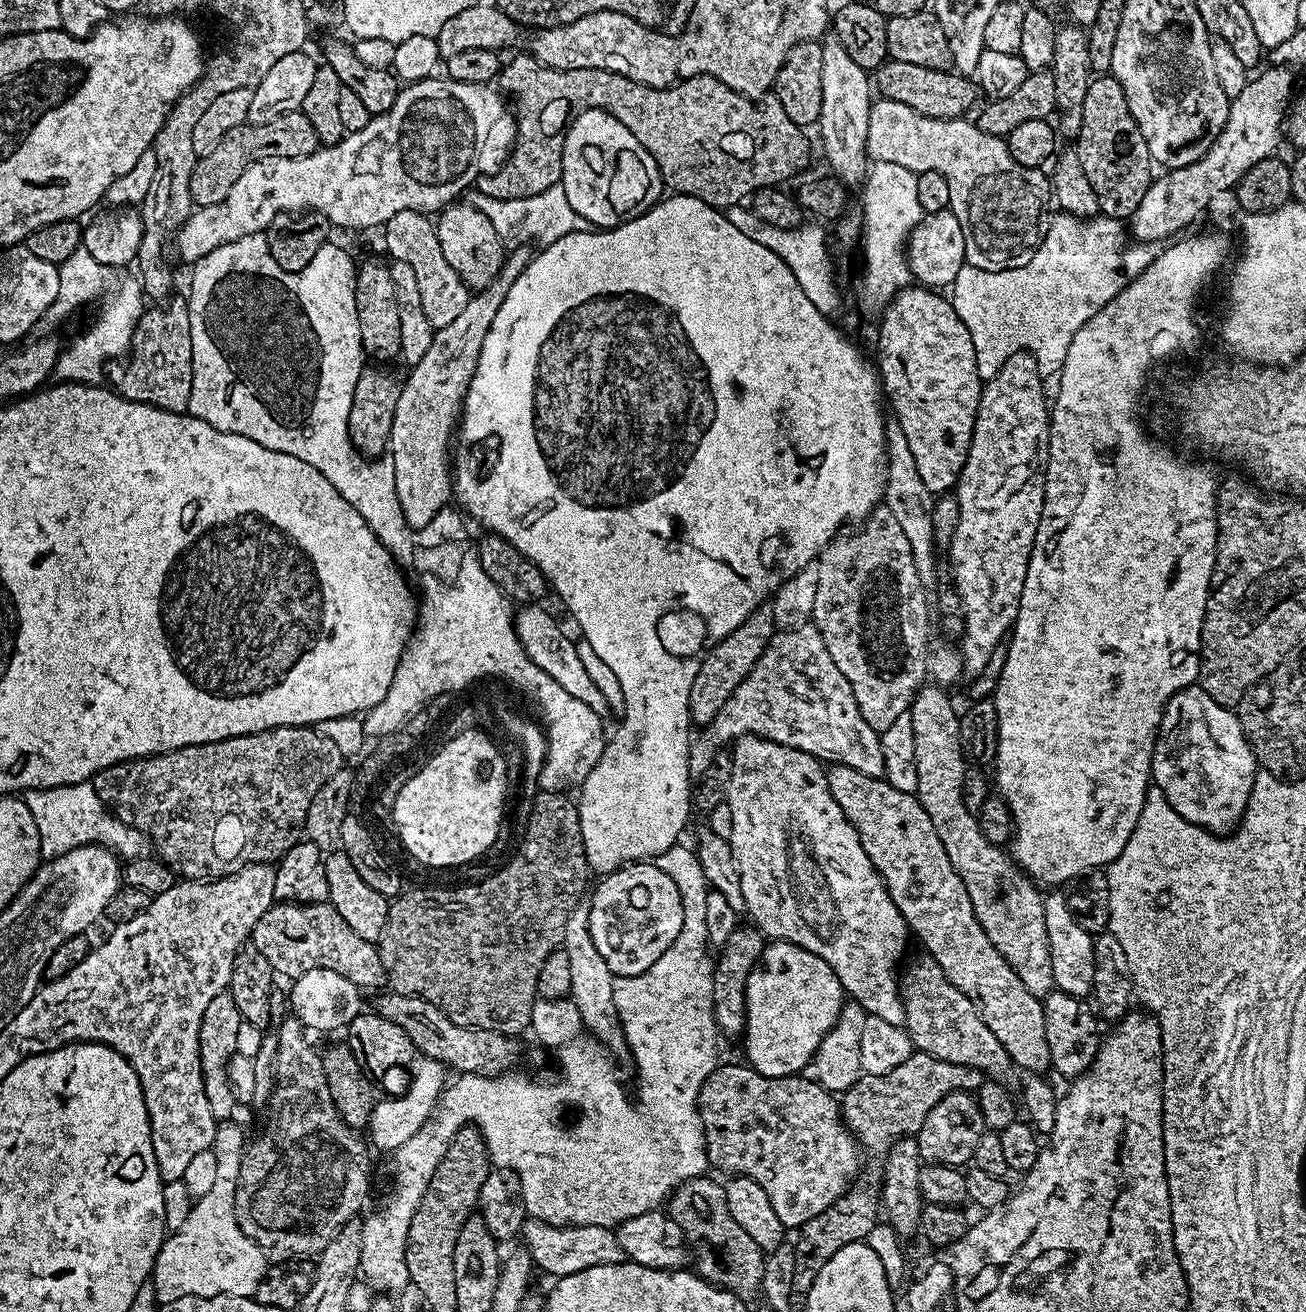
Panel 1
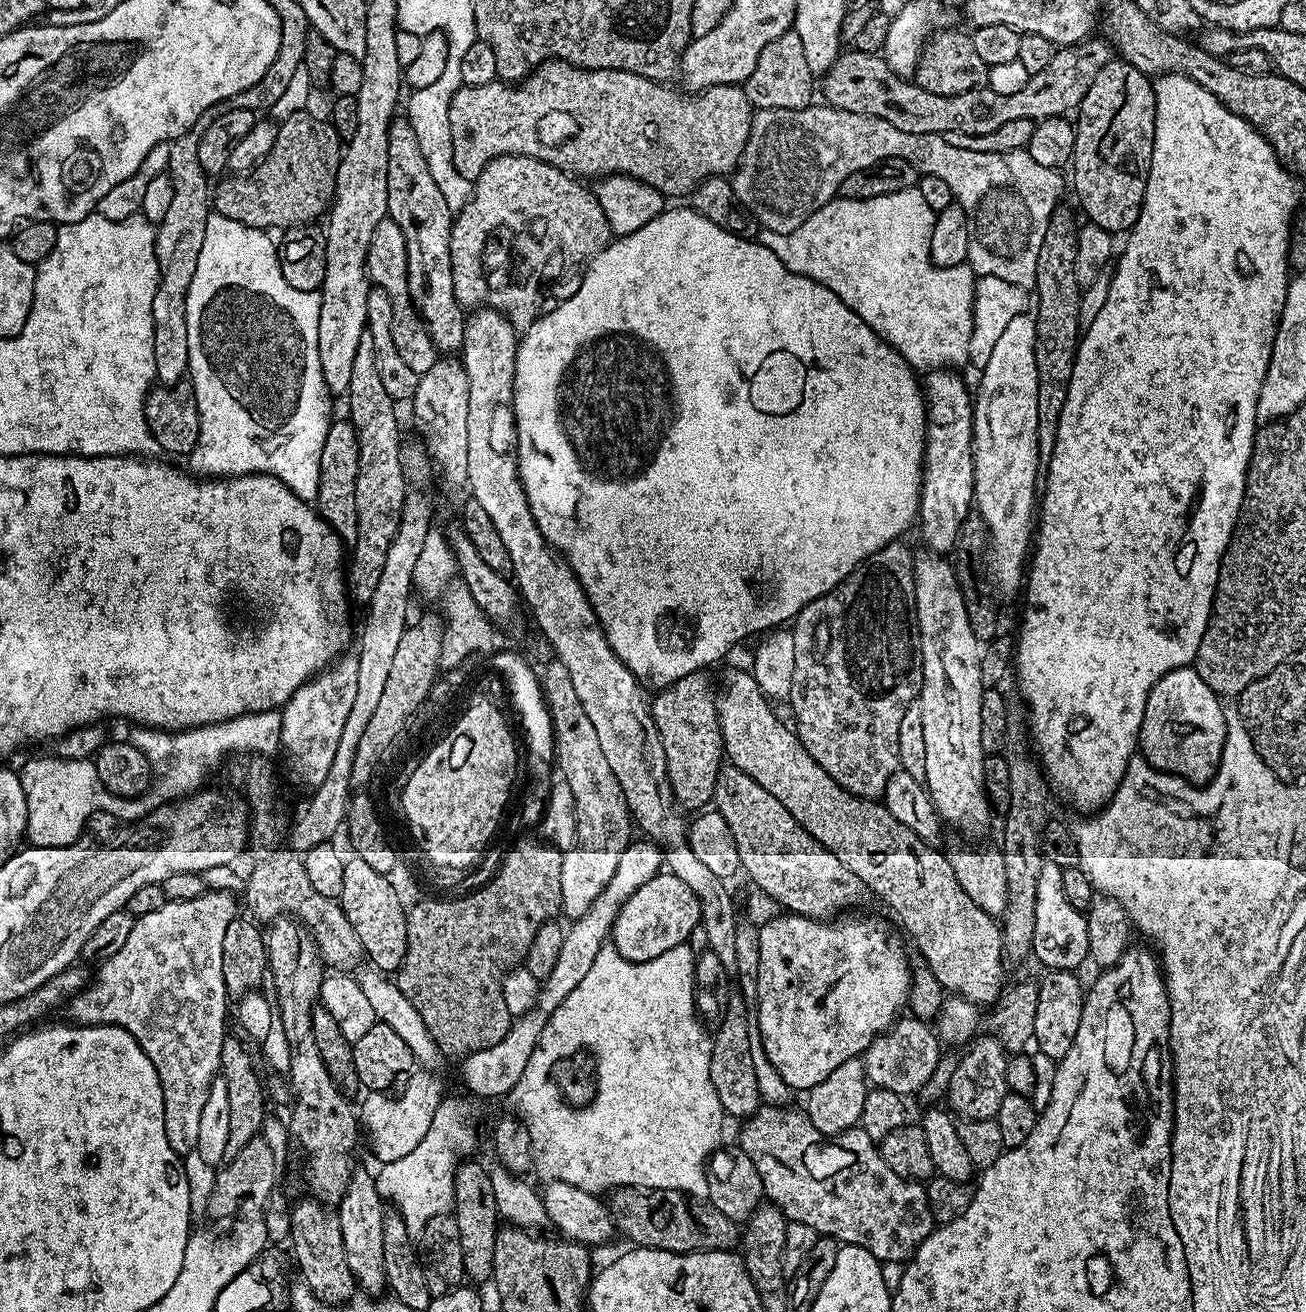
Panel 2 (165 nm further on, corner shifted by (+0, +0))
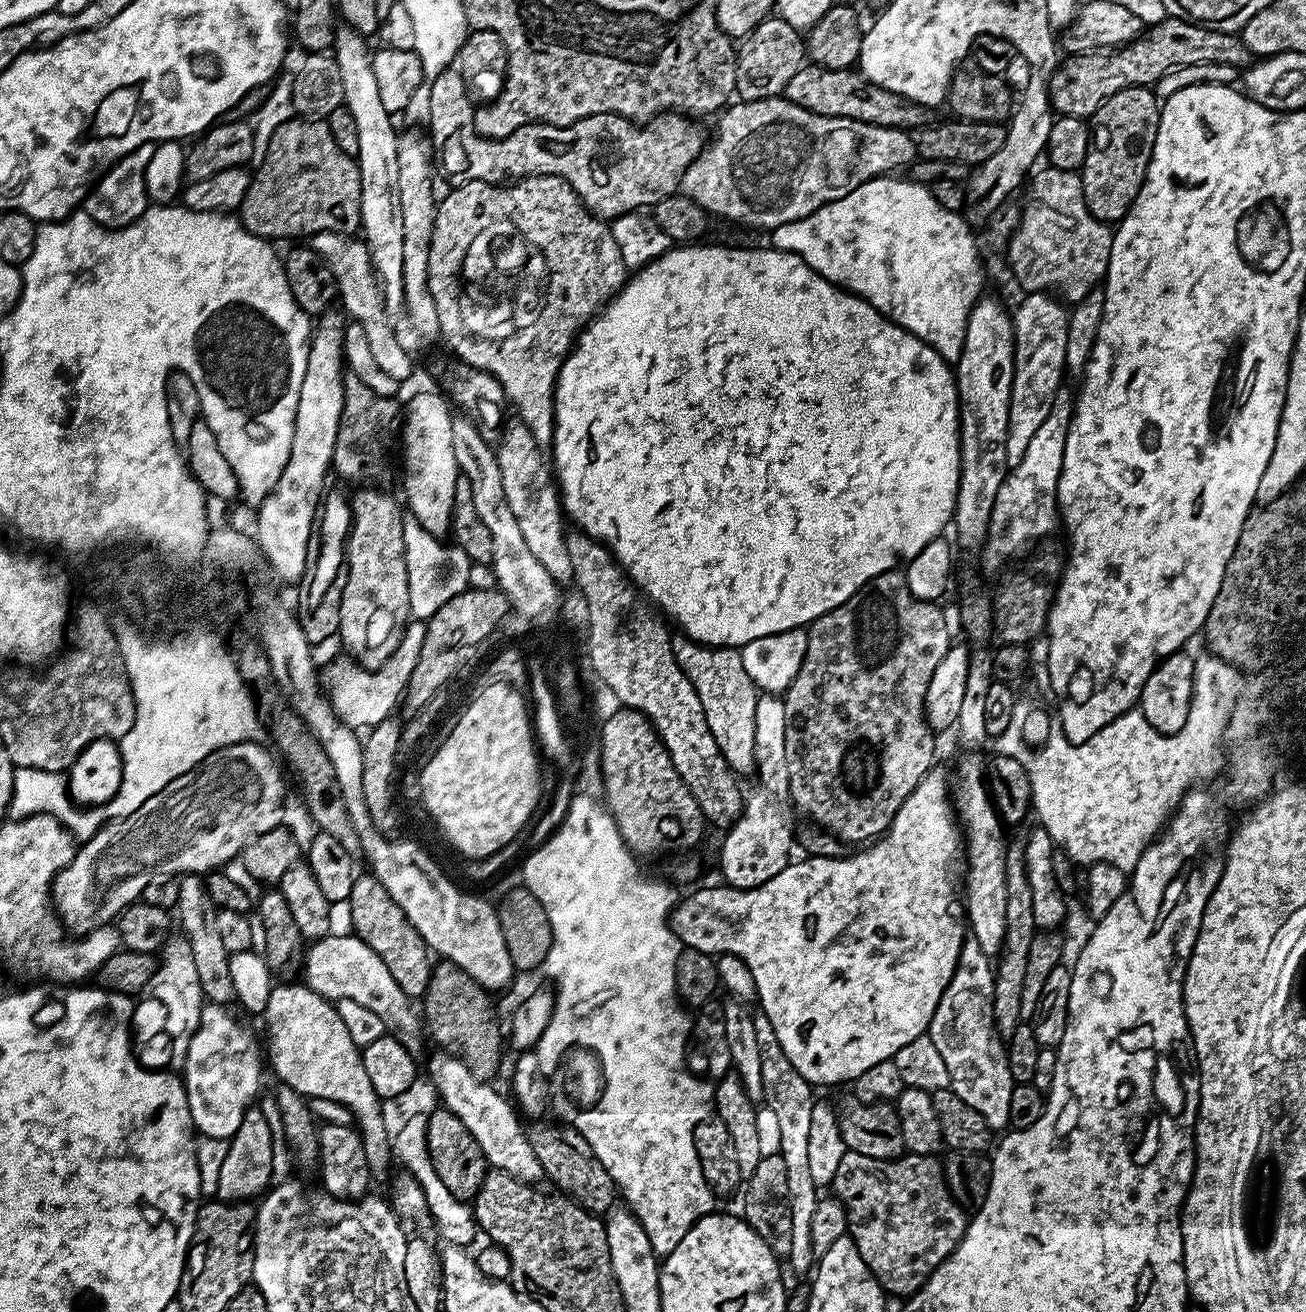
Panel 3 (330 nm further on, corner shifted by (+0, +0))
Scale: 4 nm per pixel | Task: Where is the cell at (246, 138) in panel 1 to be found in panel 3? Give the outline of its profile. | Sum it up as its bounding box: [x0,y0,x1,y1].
[238,118,362,242]

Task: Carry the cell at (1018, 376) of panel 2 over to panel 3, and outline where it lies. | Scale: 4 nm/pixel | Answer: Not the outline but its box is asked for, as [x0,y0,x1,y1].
[1006,292,1069,466]

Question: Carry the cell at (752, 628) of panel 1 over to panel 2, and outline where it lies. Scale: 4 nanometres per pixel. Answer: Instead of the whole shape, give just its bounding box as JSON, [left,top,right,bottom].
[651,671,725,810]

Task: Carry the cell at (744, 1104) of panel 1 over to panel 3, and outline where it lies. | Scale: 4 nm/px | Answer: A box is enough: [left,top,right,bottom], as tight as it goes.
[831,1151,969,1296]

